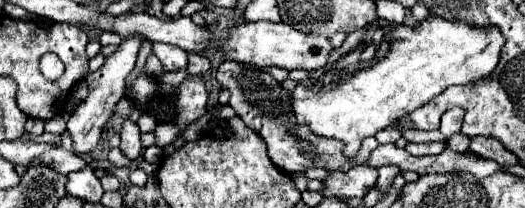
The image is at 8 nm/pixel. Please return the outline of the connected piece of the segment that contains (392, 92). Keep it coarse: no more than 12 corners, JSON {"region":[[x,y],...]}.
{"region":[[430,16],[348,34],[292,92],[296,124],[364,138],[490,76],[504,40]]}

